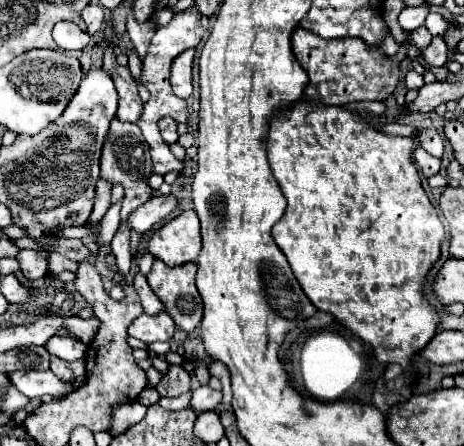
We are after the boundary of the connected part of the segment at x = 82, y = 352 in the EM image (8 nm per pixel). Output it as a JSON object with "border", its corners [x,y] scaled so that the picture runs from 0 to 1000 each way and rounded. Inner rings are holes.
{"border":[[[116,753],[99,767],[95,776],[112,798],[134,803],[134,807],[172,807],[185,798],[190,776],[151,758],[151,753]]]}

